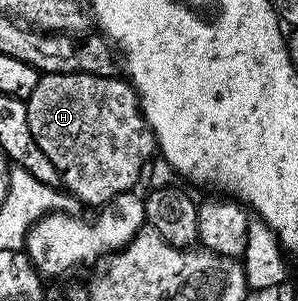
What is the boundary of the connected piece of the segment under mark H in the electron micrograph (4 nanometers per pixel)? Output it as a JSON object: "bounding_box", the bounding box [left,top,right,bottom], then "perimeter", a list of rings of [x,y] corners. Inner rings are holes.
{"bounding_box":[25,74,157,208],"perimeter":[[[44,74],[25,101],[33,140],[53,160],[62,189],[72,198],[84,207],[102,208],[117,195],[136,189],[157,147],[130,82],[119,76]]]}

